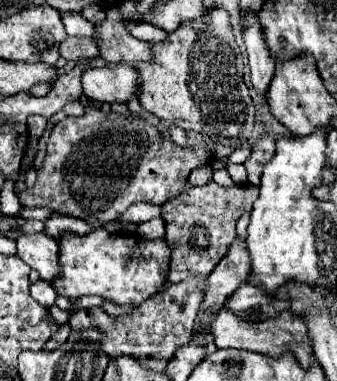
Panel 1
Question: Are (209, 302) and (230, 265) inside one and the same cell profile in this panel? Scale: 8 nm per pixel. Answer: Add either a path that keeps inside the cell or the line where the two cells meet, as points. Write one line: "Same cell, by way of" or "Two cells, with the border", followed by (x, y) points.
Same cell, by way of (223, 290)

